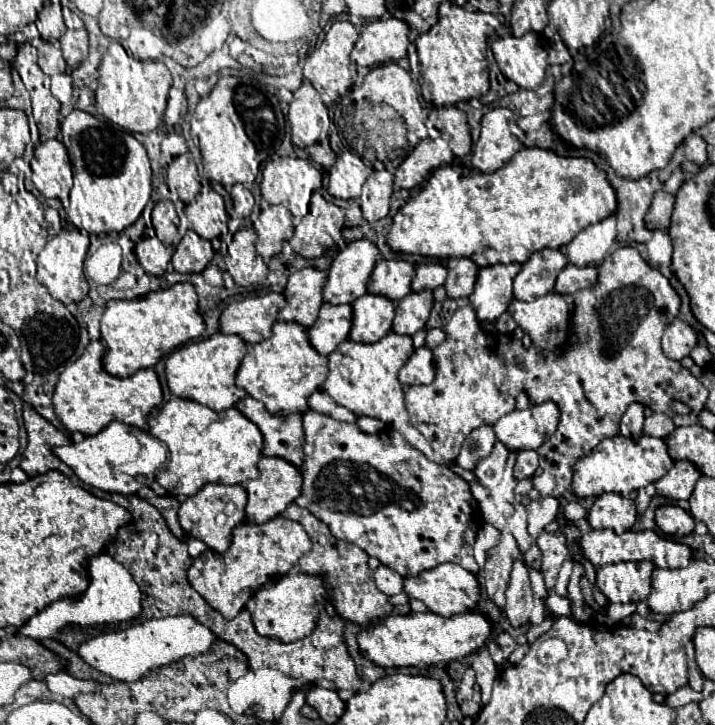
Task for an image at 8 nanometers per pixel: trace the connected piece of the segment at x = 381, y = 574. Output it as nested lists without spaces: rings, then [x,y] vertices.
[[[383,565],[375,569],[373,579],[375,579],[377,589],[381,593],[385,593],[385,595],[397,595],[397,593],[403,591],[403,579],[395,571],[391,571],[391,569],[383,567]]]

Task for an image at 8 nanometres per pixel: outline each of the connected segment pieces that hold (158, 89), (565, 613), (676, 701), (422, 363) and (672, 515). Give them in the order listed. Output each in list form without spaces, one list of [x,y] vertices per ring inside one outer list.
[[[111,41],[99,63],[97,81],[99,85],[95,89],[95,107],[103,117],[131,133],[151,133],[157,129],[165,113],[167,93],[173,81],[171,71],[162,61],[141,61],[127,55],[127,51],[117,41]]]
[[[551,591],[551,593],[545,597],[545,607],[549,609],[549,613],[551,613],[553,619],[569,617],[569,615],[571,615],[571,603],[569,603],[569,599],[559,597],[555,591]]]
[[[681,687],[673,695],[667,697],[667,705],[671,709],[679,709],[679,707],[683,707],[687,703],[699,703],[699,693],[695,693],[691,687]]]
[[[421,347],[413,351],[409,361],[399,371],[399,383],[413,387],[413,385],[429,385],[435,377],[435,365],[431,359],[431,351],[427,347]]]
[[[663,505],[655,511],[655,525],[674,539],[689,535],[694,531],[695,521],[689,512],[676,505]]]

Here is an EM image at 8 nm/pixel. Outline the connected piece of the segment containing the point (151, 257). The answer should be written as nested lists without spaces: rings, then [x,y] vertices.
[[[145,237],[135,245],[135,255],[139,265],[149,273],[161,277],[171,261],[173,249],[161,243],[157,237]]]

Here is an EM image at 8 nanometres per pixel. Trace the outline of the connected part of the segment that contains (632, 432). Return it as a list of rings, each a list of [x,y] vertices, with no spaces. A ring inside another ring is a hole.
[[[633,403],[625,415],[621,417],[621,423],[619,423],[619,433],[629,437],[629,439],[639,439],[643,433],[643,405],[641,403]]]

